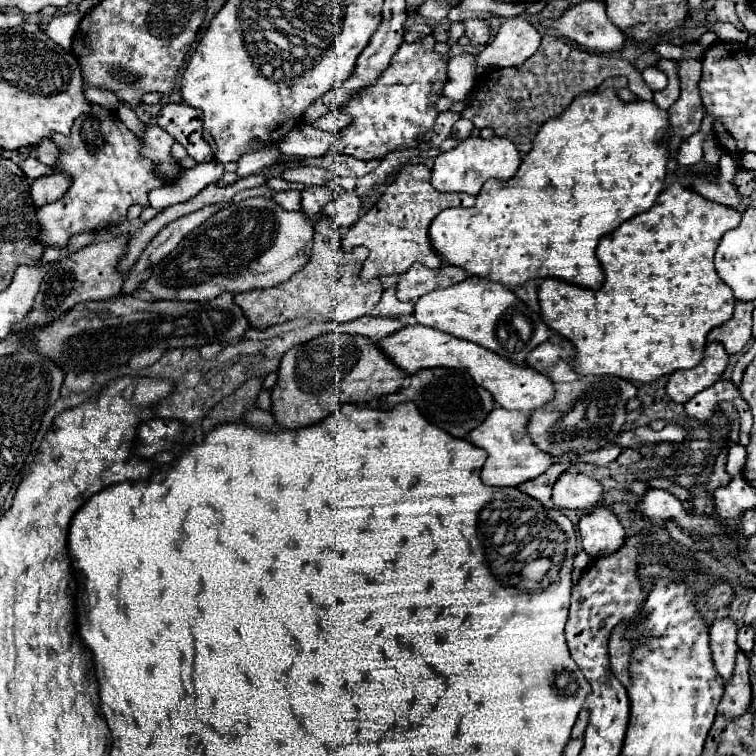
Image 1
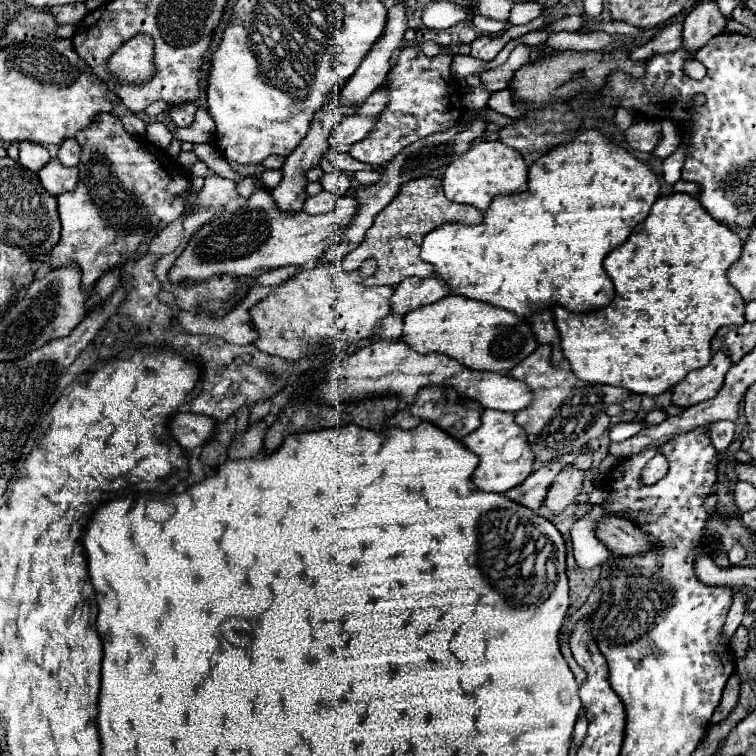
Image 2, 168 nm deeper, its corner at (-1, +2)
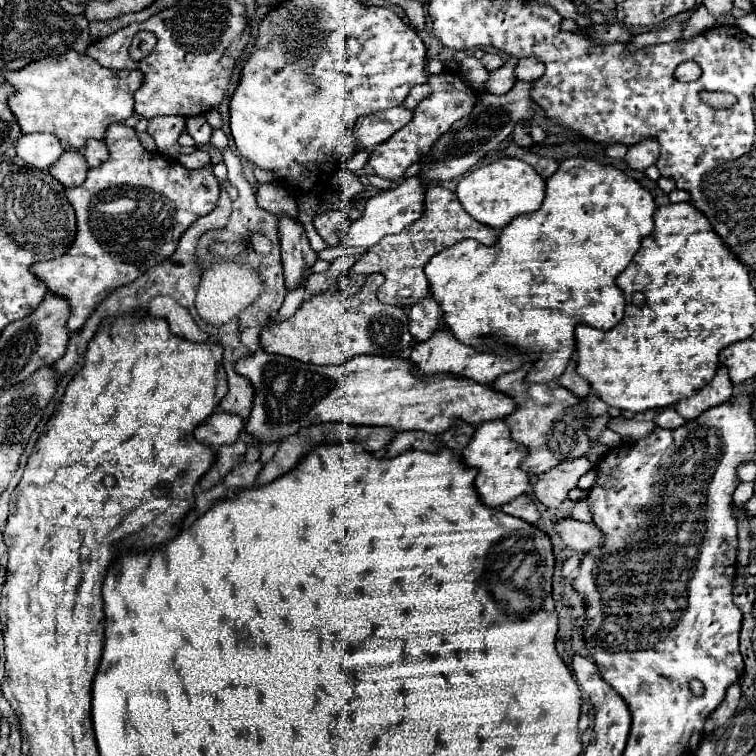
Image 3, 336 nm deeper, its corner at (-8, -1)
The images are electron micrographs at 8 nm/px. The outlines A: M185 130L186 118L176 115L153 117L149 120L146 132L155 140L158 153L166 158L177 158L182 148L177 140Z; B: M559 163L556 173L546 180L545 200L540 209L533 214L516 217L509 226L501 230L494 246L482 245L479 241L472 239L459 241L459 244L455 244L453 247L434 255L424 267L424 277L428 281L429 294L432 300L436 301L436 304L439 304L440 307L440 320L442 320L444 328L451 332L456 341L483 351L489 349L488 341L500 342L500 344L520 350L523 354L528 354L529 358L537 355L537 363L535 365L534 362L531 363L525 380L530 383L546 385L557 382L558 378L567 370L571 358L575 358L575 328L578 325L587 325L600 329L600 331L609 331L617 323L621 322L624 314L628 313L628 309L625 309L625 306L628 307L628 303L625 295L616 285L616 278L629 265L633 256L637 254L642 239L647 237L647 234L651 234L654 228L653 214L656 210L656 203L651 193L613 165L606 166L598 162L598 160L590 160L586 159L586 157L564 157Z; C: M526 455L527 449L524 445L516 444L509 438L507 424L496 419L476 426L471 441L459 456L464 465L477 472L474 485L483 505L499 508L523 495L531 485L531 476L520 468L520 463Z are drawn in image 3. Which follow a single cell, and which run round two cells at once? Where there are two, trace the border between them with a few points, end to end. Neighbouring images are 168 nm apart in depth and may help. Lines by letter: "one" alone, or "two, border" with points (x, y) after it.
A: one
B: one
C: one

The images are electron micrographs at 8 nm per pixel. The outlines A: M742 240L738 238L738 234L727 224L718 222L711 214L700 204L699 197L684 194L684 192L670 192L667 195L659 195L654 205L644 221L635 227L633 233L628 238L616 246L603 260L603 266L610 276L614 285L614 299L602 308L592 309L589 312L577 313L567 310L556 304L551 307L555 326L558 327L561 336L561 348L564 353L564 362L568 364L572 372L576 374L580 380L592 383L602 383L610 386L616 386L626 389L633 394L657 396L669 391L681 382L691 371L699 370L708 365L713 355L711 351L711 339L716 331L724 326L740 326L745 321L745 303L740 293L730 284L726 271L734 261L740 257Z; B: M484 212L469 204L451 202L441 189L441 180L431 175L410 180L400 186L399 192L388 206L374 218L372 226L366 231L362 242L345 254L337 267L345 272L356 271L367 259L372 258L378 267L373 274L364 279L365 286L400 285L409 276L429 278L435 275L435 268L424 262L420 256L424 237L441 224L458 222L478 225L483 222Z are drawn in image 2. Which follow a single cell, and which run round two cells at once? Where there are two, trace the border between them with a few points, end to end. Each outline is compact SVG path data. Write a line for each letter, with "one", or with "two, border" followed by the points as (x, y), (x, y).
A: one
B: one

